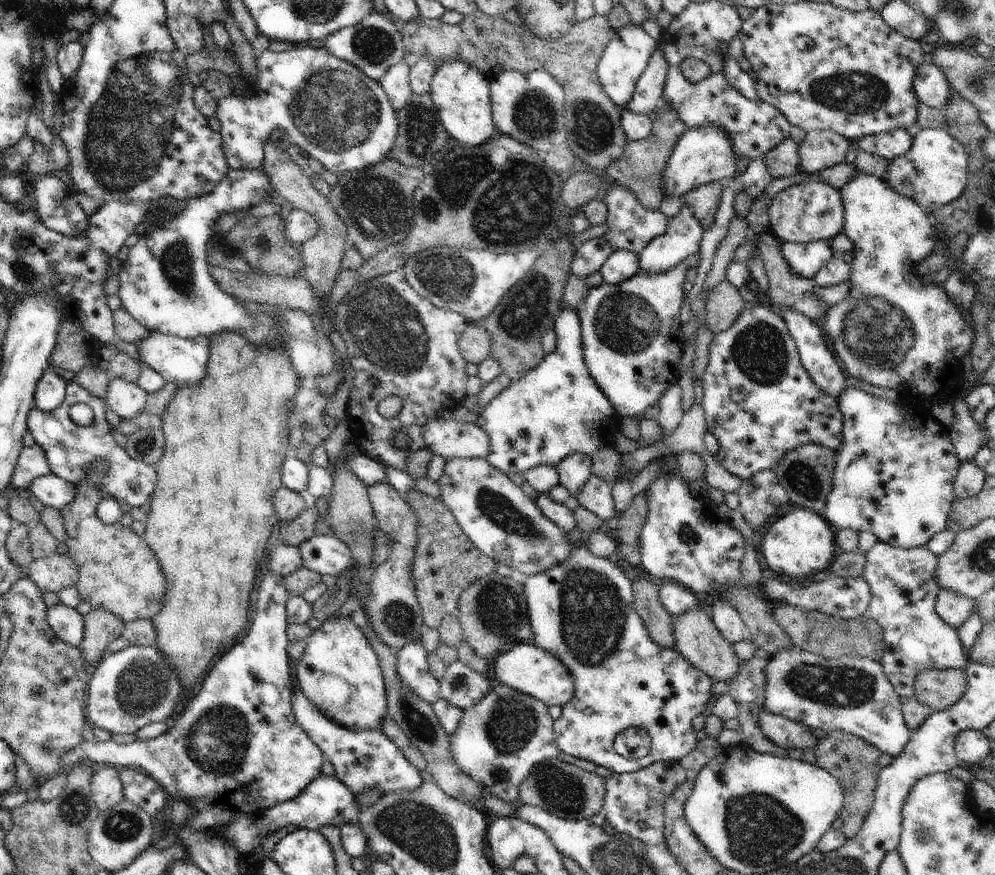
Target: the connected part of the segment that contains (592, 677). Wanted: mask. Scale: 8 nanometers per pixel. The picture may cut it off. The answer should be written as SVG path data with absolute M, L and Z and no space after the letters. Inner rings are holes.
M578 546L576 550L572 550L570 558L566 558L562 564L558 564L558 566L546 570L542 572L542 574L531 575L526 584L524 584L524 591L527 597L530 627L532 628L532 632L534 632L534 640L532 643L535 646L540 646L542 650L550 652L550 654L556 656L558 660L562 660L562 664L566 664L566 668L570 670L570 676L572 676L572 680L574 680L574 688L576 688L573 692L572 700L562 707L562 714L553 723L554 741L558 744L561 752L566 752L569 756L576 756L576 758L588 760L593 764L608 768L614 773L632 773L642 768L647 768L650 764L654 764L654 762L664 760L674 760L674 762L676 762L676 760L682 761L682 758L688 756L688 754L696 748L698 738L696 738L697 732L693 728L692 720L705 711L708 700L712 698L713 680L706 672L700 672L700 670L691 666L682 657L682 654L679 654L677 649L670 650L670 648L662 648L662 646L658 646L658 644L652 642L652 638L650 638L648 634L648 628L644 626L642 618L638 616L634 609L634 590L631 586L631 580L626 577L624 572L622 572L616 564L610 561L608 557L594 556L592 552L588 552L585 546ZM630 727L646 729L651 738L650 754L634 762L619 756L613 748L616 736Z

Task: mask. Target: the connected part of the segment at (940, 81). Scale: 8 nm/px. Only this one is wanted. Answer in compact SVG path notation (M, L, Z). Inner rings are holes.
M922 63L913 82L916 96L922 104L944 110L951 101L951 86L942 69Z

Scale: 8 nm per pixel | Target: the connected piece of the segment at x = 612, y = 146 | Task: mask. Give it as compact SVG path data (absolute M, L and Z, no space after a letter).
M479 9L458 24L448 25L441 19L422 19L400 25L400 30L406 52L403 60L410 66L423 59L432 63L458 60L474 66L489 80L512 70L524 75L542 69L550 72L564 91L566 146L571 152L599 174L624 153L628 143L621 126L622 108L616 107L604 93L597 76L604 48L615 32L607 16L595 15L577 21L572 30L558 40L539 38L516 24L510 24L503 16L490 17Z

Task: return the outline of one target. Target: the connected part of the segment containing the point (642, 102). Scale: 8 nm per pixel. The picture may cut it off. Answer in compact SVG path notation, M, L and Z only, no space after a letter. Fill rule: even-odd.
M657 48L635 86L634 95L623 108L634 114L654 115L658 100L662 97L666 74L668 64L664 60L664 52Z

